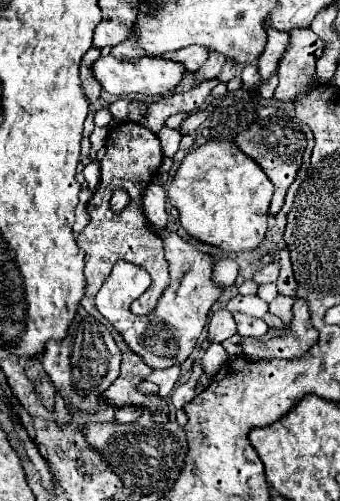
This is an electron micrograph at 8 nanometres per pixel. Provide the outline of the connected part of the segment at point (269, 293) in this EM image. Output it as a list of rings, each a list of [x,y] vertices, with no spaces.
[[[275,282],[262,284],[258,287],[257,296],[265,299],[267,303],[271,303],[277,297],[277,285]]]

